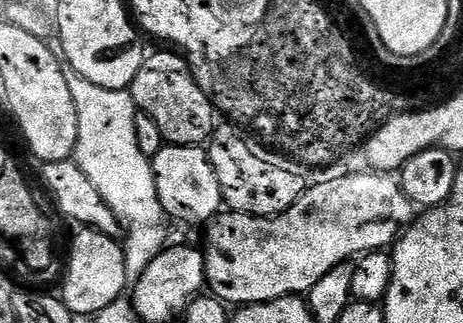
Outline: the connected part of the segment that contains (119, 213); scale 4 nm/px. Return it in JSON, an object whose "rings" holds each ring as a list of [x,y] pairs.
{"rings":[[[72,70],[66,71],[66,84],[76,105],[78,122],[72,158],[80,169],[84,169],[84,177],[96,185],[96,193],[104,197],[108,209],[112,209],[121,234],[126,234],[126,273],[137,277],[168,246],[168,216],[156,193],[154,165],[151,156],[140,153],[140,145],[136,145],[136,117],[140,112],[129,90],[100,89],[100,85],[92,85],[92,81]]]}

